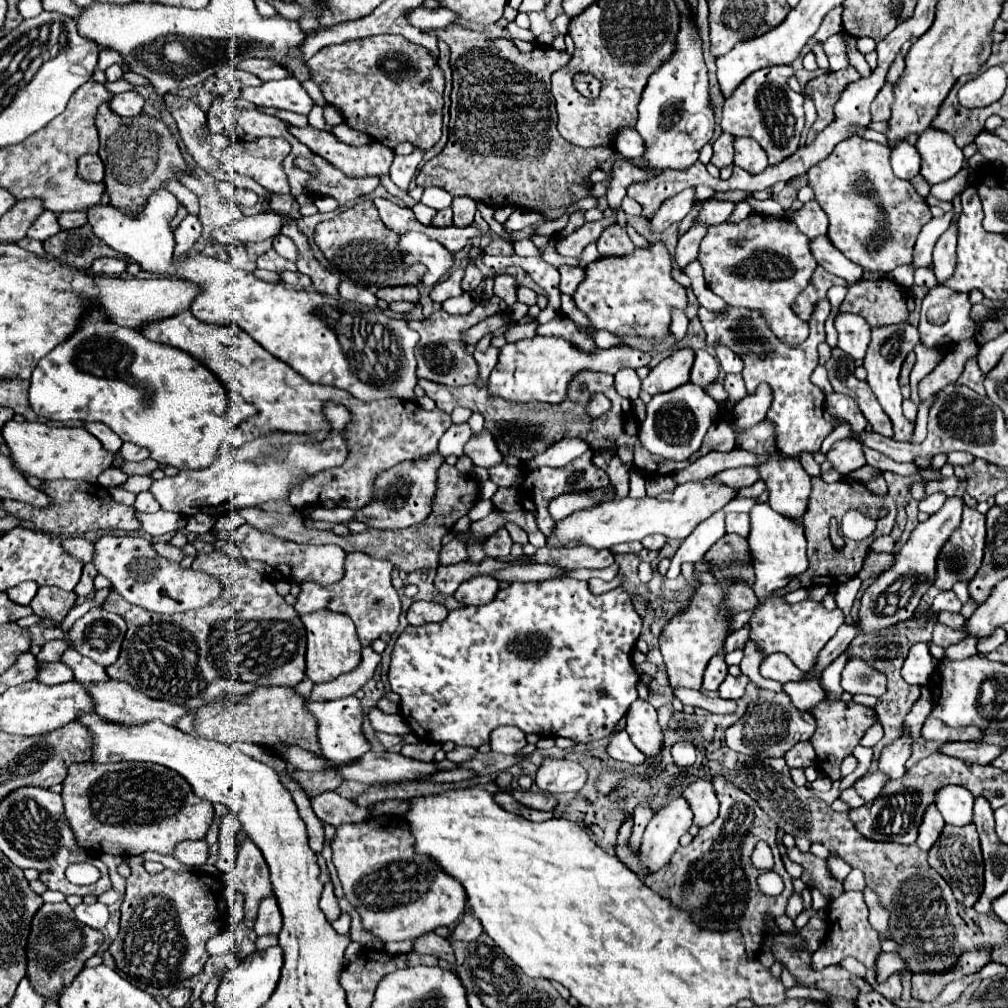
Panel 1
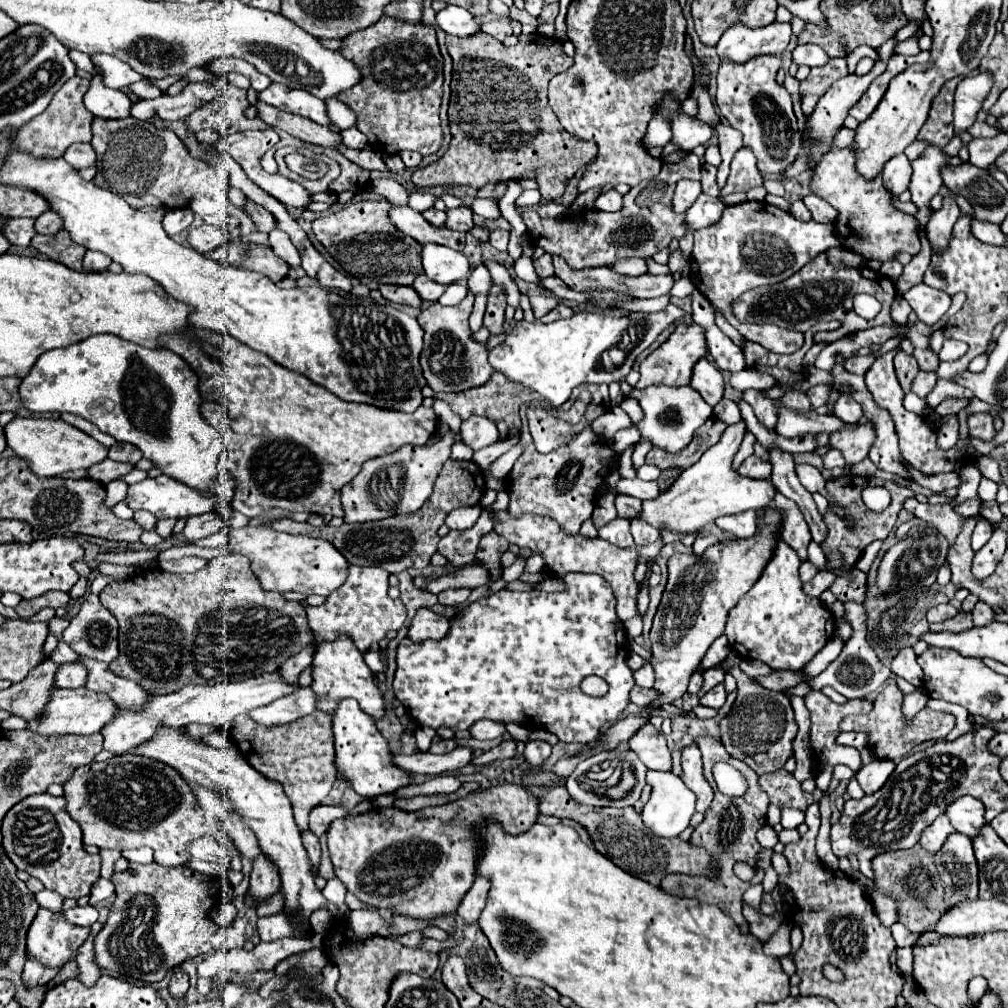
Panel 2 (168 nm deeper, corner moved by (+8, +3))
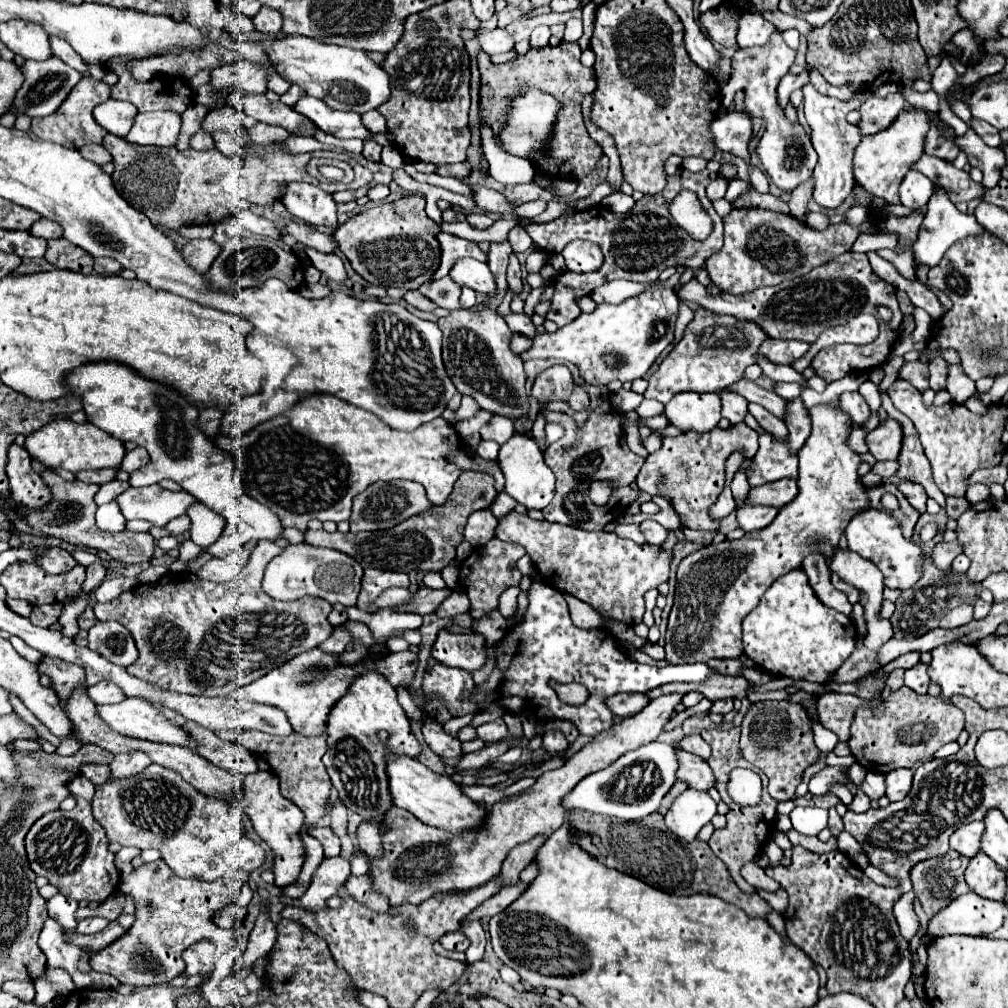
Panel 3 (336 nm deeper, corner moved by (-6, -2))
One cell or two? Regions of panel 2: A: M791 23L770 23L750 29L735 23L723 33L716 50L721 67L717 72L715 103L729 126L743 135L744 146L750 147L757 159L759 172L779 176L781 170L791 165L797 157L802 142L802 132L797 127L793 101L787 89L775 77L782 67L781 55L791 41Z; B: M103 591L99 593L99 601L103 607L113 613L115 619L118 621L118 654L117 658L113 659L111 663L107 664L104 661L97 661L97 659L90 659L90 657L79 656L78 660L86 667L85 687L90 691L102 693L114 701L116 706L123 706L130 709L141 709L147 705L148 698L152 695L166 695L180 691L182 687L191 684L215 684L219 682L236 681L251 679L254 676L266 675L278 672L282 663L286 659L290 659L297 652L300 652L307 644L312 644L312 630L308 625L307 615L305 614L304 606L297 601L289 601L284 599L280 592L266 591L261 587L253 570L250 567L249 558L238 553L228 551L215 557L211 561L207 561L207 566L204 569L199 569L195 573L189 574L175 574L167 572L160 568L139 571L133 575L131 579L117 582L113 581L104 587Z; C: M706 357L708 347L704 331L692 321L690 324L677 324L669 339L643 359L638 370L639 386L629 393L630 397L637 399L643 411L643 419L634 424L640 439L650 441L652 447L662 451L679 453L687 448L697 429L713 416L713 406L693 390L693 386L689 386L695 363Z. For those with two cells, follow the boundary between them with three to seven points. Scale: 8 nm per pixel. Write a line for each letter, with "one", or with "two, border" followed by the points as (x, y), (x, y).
A: two, border (780, 56), (760, 54), (740, 64), (726, 59), (721, 61)
B: two, border (109, 664), (108, 666), (116, 674), (134, 680), (151, 696)
C: two, border (688, 385), (645, 384), (639, 386)

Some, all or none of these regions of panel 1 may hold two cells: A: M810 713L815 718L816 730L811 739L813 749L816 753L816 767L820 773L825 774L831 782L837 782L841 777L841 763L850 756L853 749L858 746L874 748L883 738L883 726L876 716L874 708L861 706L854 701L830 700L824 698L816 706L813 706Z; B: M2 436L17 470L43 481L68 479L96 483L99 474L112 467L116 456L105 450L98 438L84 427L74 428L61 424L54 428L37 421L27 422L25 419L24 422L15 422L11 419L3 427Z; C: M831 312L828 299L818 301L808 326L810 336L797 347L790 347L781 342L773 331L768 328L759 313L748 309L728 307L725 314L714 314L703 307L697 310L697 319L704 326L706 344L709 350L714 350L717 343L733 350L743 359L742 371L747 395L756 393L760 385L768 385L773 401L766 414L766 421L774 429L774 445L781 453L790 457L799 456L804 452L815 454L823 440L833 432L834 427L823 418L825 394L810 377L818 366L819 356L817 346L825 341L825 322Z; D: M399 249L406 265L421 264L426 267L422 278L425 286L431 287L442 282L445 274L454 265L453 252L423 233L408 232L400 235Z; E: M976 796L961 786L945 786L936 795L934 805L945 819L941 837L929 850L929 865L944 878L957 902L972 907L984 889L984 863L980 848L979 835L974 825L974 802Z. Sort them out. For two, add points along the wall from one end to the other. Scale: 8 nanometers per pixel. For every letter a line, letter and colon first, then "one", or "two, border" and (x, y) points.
A: two, border (877, 718), (860, 737), (859, 743)
B: one
C: one
D: one
E: two, border (973, 823), (961, 826), (946, 825)

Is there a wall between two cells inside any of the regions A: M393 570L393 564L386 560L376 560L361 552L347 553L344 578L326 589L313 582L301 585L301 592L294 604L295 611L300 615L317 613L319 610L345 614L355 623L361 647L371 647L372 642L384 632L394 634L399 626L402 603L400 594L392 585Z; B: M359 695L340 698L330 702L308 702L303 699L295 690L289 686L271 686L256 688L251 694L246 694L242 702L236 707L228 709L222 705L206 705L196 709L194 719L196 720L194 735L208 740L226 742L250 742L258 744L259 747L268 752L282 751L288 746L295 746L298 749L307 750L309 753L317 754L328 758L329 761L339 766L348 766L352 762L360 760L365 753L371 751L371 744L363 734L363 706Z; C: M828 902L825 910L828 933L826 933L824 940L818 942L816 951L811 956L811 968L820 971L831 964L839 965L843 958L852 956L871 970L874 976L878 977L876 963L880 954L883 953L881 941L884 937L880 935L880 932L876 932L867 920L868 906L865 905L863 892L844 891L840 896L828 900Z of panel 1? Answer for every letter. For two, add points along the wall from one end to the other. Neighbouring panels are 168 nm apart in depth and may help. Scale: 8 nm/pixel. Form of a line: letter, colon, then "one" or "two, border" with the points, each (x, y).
A: one
B: two, border (307, 703), (306, 707), (317, 723), (318, 744), (324, 756)
C: one

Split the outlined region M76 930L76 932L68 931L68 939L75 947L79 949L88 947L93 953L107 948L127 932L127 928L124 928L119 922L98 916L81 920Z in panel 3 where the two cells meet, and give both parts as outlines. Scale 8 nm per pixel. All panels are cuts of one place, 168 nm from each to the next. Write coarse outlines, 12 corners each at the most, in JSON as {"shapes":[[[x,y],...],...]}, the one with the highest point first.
{"shapes":[[[94,916],[78,922],[77,933],[101,932],[110,920]],[[110,921],[104,930],[84,935],[68,931],[79,949],[95,953],[110,946],[126,932],[119,922]]]}

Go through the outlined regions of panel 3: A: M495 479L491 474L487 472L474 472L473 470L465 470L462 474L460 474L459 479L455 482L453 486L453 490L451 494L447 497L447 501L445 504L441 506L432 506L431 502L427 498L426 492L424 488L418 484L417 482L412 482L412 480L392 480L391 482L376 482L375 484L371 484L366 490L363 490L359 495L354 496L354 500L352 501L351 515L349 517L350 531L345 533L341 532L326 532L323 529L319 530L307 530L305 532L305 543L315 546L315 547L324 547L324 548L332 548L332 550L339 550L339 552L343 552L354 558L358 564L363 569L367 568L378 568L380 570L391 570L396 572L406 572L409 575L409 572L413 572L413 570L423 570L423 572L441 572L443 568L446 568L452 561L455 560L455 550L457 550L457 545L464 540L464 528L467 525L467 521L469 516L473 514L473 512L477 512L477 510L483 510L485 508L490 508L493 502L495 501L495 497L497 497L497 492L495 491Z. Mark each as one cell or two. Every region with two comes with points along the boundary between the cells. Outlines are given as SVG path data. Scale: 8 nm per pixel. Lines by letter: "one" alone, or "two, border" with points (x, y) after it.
A: two, border (432, 506), (424, 511), (410, 515), (388, 529), (350, 531)

